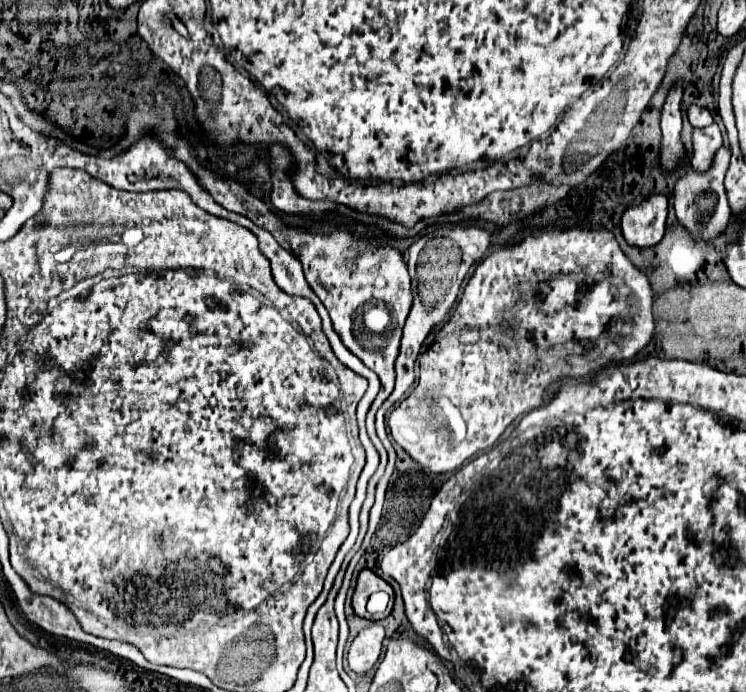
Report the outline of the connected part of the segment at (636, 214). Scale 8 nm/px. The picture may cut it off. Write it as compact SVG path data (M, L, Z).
M664 194L648 196L640 204L630 204L622 214L622 232L628 244L644 248L656 246L664 236L668 200Z

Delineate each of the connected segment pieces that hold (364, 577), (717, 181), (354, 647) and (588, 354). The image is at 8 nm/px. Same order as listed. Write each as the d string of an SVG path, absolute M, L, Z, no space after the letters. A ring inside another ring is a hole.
M362 570L358 574L358 582L356 582L356 588L354 588L354 596L352 596L352 608L358 616L362 618L370 618L370 620L376 620L380 616L374 616L366 610L366 602L368 602L368 596L372 592L378 592L378 590L384 590L388 592L390 596L394 596L390 584L386 584L380 576L376 576L372 570Z
M722 146L716 152L716 158L712 160L710 170L706 170L704 174L690 174L690 182L676 182L674 184L676 216L678 216L680 224L692 234L694 240L718 238L730 220L730 204L728 204L726 190L724 190L724 176L728 170L728 162L730 162L730 150Z
M378 622L360 630L348 650L350 668L360 674L372 670L372 666L376 664L378 656L381 655L382 640L384 640L384 628Z
M554 228L554 230L542 230L542 232L532 232L528 234L522 242L514 244L514 246L500 246L496 248L490 256L486 256L474 270L472 278L468 280L468 286L464 288L464 294L456 306L456 310L452 312L450 320L446 320L440 330L434 334L434 342L430 344L430 348L426 348L420 354L420 378L416 388L412 390L412 394L400 402L400 406L390 414L388 418L388 426L390 426L390 434L396 440L398 446L402 446L410 458L414 462L418 462L422 468L426 468L432 474L446 474L452 472L456 468L460 468L468 458L472 458L474 454L482 452L482 450L490 450L494 446L494 442L504 434L504 430L522 414L540 408L544 404L544 392L558 380L562 378L584 378L590 374L598 374L600 370L604 370L606 366L610 366L610 362L622 360L622 354L626 352L628 346L628 360L634 358L644 346L650 344L652 336L654 336L654 318L652 318L652 286L648 284L648 276L646 272L642 272L640 268L636 268L620 250L618 242L614 240L614 234L610 230L588 230L588 228ZM596 264L606 264L604 270L596 272L596 274L584 274L584 270L594 268Z

